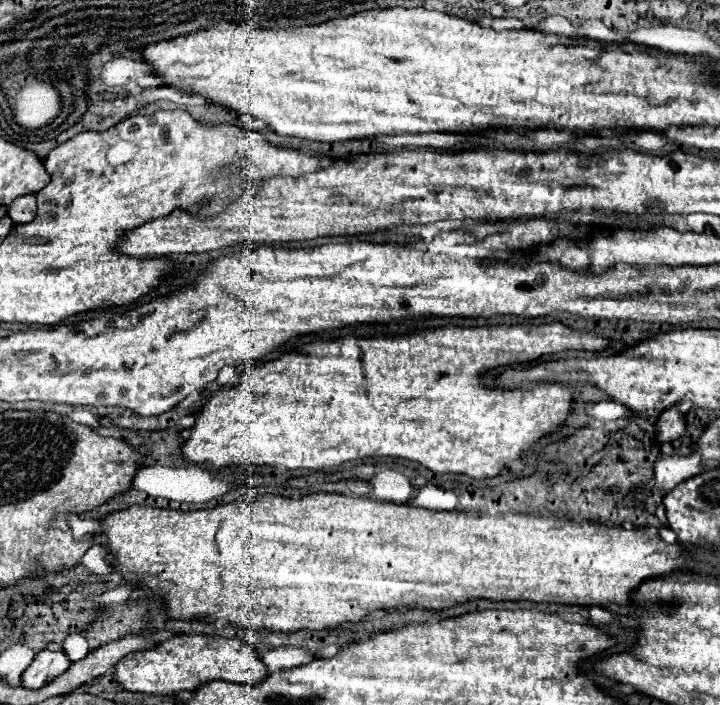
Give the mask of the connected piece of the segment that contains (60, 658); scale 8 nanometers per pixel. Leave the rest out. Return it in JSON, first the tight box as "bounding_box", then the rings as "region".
{"bounding_box":[21,649,71,689],"region":[[[43,649],[35,655],[33,663],[25,669],[21,681],[29,689],[39,689],[45,683],[49,683],[53,677],[61,675],[69,665],[71,665],[71,661],[69,661],[65,651],[61,651],[61,649],[59,651]]]}

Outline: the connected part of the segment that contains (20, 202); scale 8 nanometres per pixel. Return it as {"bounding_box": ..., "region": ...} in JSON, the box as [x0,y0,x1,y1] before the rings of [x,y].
{"bounding_box":[9,195,35,223],"region":[[[23,195],[19,199],[15,199],[15,203],[11,203],[11,209],[9,209],[9,215],[13,219],[13,223],[27,223],[35,217],[35,195]]]}

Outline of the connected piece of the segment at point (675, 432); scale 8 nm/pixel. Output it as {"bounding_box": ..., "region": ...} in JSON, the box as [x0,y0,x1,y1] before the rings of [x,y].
{"bounding_box":[655,403,685,441],"region":[[[679,403],[675,407],[669,407],[667,411],[663,411],[655,423],[655,433],[657,433],[657,441],[675,441],[683,435],[685,431],[685,415],[679,411]]]}

